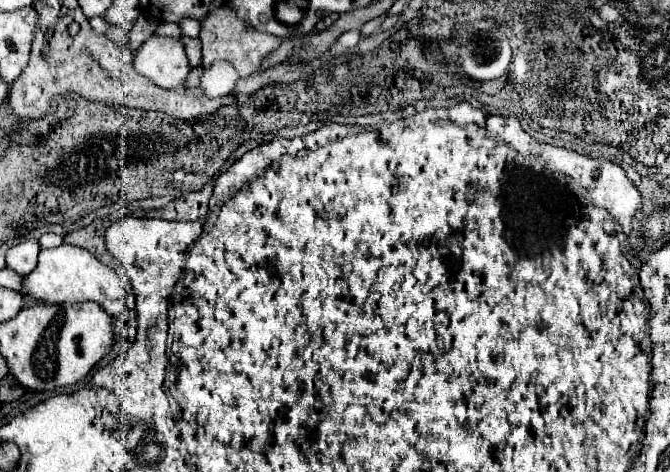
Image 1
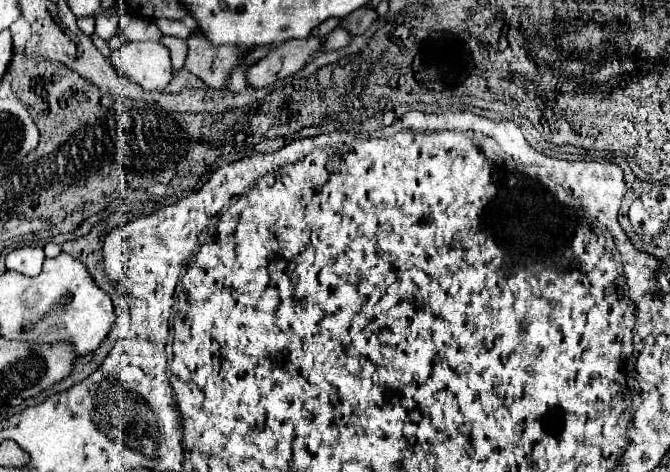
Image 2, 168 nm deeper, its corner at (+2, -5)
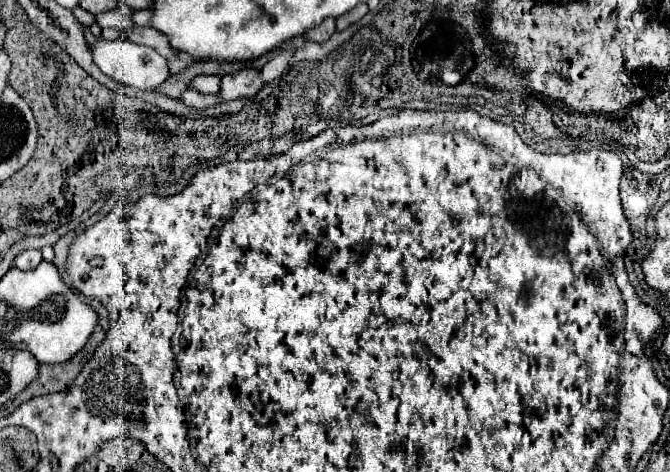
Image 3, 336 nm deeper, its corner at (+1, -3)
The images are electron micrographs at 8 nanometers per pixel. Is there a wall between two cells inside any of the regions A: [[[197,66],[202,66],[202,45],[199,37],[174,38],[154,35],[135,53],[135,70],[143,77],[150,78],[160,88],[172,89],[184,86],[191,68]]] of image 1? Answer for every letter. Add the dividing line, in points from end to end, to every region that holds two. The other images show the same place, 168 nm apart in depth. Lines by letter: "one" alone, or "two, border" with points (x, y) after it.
A: two, border (180, 36), (188, 64), (191, 67)

